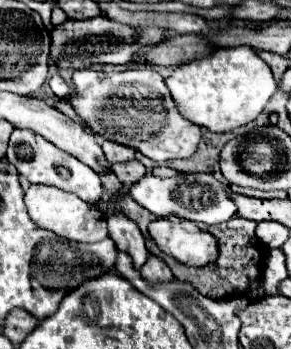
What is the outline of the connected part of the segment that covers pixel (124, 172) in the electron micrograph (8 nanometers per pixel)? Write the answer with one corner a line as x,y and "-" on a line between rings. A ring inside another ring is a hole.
131,160
131,162
121,162
121,164
113,164
111,170
115,172
115,176
121,180
123,188
129,188
133,186
143,174
147,174
147,168
137,162
137,160

